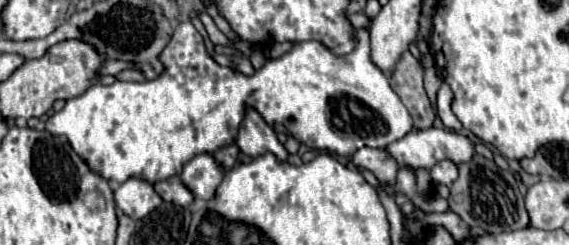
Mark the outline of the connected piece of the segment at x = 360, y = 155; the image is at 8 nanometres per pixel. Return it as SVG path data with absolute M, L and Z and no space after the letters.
M362 147L360 151L356 151L352 155L352 161L354 161L354 165L372 171L378 177L380 183L386 183L386 185L394 185L396 183L398 165L386 149Z

